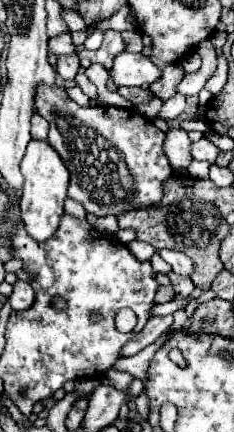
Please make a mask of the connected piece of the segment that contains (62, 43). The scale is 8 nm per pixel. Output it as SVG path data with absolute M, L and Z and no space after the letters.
M63 34L49 40L49 50L57 56L61 54L75 54L75 44L71 42L71 34Z

